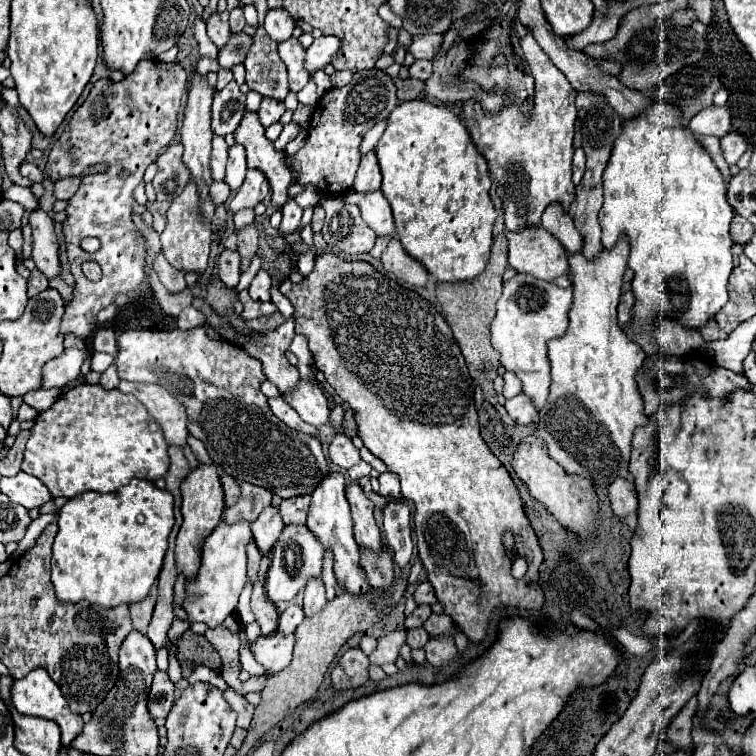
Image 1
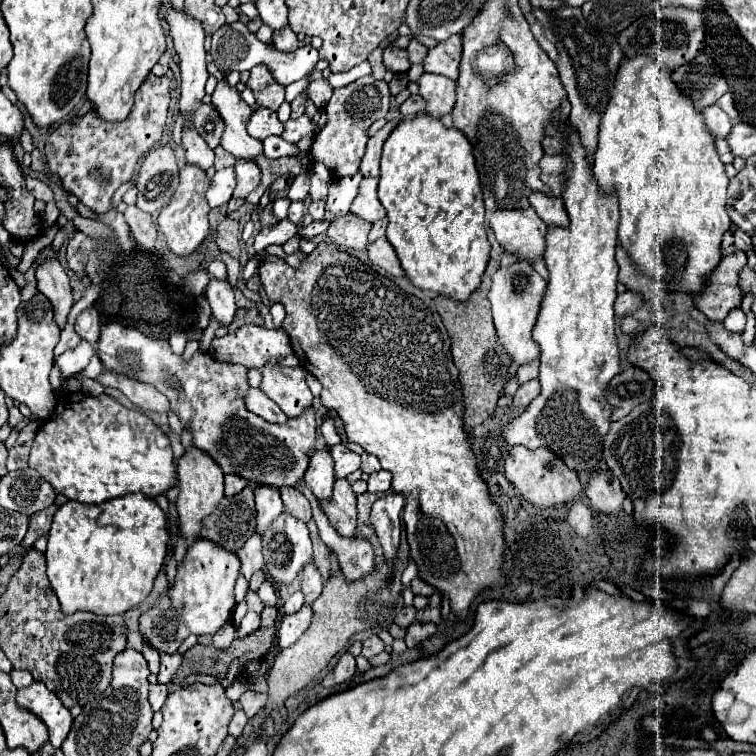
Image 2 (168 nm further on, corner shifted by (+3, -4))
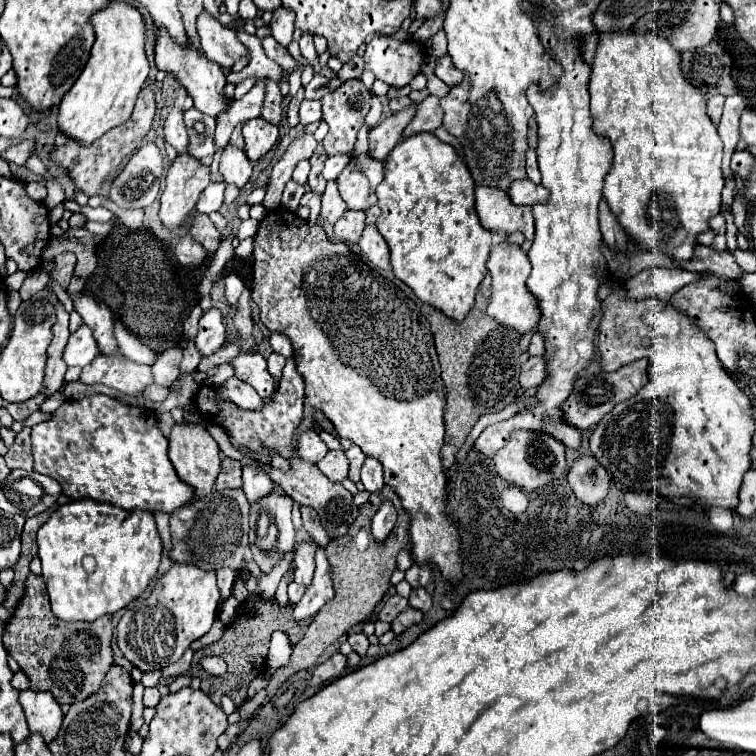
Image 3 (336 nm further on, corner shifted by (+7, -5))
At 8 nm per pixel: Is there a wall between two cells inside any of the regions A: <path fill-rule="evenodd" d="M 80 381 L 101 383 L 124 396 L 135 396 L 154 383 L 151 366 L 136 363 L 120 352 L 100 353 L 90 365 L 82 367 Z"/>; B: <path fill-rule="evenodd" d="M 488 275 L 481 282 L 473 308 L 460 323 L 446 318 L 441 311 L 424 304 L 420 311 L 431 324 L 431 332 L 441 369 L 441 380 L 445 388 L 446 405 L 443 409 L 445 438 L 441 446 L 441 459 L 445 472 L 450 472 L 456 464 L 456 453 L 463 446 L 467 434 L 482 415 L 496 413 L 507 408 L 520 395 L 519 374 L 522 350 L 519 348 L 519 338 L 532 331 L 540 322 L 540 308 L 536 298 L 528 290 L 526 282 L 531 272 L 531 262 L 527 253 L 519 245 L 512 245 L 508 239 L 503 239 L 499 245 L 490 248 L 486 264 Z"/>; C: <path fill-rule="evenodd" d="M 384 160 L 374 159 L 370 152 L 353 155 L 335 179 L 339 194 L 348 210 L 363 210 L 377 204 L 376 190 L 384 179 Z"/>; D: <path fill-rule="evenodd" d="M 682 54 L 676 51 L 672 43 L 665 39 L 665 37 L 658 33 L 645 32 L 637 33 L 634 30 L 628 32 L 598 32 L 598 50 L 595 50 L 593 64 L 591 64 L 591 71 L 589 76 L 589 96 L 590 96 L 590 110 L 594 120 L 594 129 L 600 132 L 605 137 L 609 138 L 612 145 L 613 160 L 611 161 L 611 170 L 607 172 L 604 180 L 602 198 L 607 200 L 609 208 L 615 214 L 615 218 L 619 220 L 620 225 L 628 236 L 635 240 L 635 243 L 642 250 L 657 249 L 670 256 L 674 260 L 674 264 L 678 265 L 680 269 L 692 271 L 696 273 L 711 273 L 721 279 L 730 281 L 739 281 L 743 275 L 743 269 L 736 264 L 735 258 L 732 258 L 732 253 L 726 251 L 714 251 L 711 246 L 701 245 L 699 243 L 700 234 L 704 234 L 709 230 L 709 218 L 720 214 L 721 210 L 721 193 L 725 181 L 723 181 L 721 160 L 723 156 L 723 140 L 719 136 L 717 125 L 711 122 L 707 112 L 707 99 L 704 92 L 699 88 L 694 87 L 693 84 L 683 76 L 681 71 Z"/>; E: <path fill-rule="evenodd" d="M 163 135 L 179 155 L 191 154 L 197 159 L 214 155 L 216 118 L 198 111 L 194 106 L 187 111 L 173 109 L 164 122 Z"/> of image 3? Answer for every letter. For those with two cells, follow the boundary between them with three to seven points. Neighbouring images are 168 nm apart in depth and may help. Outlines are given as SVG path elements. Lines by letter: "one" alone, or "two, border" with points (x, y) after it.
A: one
B: two, border (489, 273), (491, 292), (486, 312), (496, 322), (509, 329), (514, 329), (521, 335)
C: one
D: two, border (698, 242), (694, 246), (691, 258), (685, 261), (674, 260)
E: two, border (184, 112), (183, 124), (188, 140), (186, 146), (188, 153)

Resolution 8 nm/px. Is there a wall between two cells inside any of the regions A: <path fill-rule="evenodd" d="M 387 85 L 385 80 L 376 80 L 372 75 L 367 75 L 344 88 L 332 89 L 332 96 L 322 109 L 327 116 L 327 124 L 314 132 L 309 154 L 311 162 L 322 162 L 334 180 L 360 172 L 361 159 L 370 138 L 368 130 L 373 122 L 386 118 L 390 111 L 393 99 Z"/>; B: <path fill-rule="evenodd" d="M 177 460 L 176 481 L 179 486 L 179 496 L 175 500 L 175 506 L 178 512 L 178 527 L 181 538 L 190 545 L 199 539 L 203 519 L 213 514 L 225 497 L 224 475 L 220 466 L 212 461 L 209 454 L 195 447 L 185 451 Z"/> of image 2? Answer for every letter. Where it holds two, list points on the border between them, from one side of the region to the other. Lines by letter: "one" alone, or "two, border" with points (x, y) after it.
A: one
B: one

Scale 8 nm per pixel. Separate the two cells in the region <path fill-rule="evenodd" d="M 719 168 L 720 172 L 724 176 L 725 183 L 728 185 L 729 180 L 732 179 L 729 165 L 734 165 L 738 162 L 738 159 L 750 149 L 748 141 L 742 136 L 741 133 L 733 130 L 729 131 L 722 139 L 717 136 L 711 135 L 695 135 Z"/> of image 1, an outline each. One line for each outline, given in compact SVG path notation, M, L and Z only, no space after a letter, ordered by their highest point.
M733 130L729 131L726 136L720 139L724 159L729 165L734 165L738 159L750 149L748 141L742 136L741 133Z
M695 135L695 137L698 139L698 142L700 142L700 145L710 153L714 164L716 164L716 167L718 167L720 172L722 172L725 183L728 185L729 180L732 179L732 175L730 170L728 170L729 164L726 163L726 159L724 159L720 138L711 135Z

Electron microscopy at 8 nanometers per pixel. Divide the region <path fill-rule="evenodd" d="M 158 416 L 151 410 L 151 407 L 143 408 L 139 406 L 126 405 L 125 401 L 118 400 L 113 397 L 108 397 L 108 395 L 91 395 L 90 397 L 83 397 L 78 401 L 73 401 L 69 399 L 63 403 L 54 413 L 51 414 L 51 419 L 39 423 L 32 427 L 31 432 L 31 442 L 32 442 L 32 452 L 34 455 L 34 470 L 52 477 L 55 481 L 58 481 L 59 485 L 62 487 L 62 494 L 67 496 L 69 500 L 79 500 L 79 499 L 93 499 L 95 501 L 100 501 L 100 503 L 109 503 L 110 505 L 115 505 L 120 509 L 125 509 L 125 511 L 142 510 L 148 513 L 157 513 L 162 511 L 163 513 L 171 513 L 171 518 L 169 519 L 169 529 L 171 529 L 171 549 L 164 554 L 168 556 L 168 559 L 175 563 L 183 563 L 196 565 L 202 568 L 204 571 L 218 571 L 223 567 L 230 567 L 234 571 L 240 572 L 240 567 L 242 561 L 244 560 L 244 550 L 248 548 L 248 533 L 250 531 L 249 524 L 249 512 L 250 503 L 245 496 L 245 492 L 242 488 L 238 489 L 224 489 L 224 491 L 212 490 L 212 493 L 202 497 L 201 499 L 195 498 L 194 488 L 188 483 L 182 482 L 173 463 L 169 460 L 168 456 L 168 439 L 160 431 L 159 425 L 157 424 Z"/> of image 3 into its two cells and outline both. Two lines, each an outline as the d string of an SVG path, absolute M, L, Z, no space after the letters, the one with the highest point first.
M104 394L83 397L78 401L69 399L51 414L51 419L32 427L30 439L34 470L58 481L62 494L69 500L89 498L125 511L171 513L194 501L195 492L191 485L182 482L169 460L168 439L159 429L158 416L151 407L126 405L125 401Z
M242 488L224 489L224 491L212 490L212 493L202 497L194 498L194 501L186 503L183 507L171 512L169 529L171 529L171 549L164 554L175 563L196 565L204 571L218 571L223 567L230 567L240 572L244 560L244 550L248 548L248 533L250 503Z

